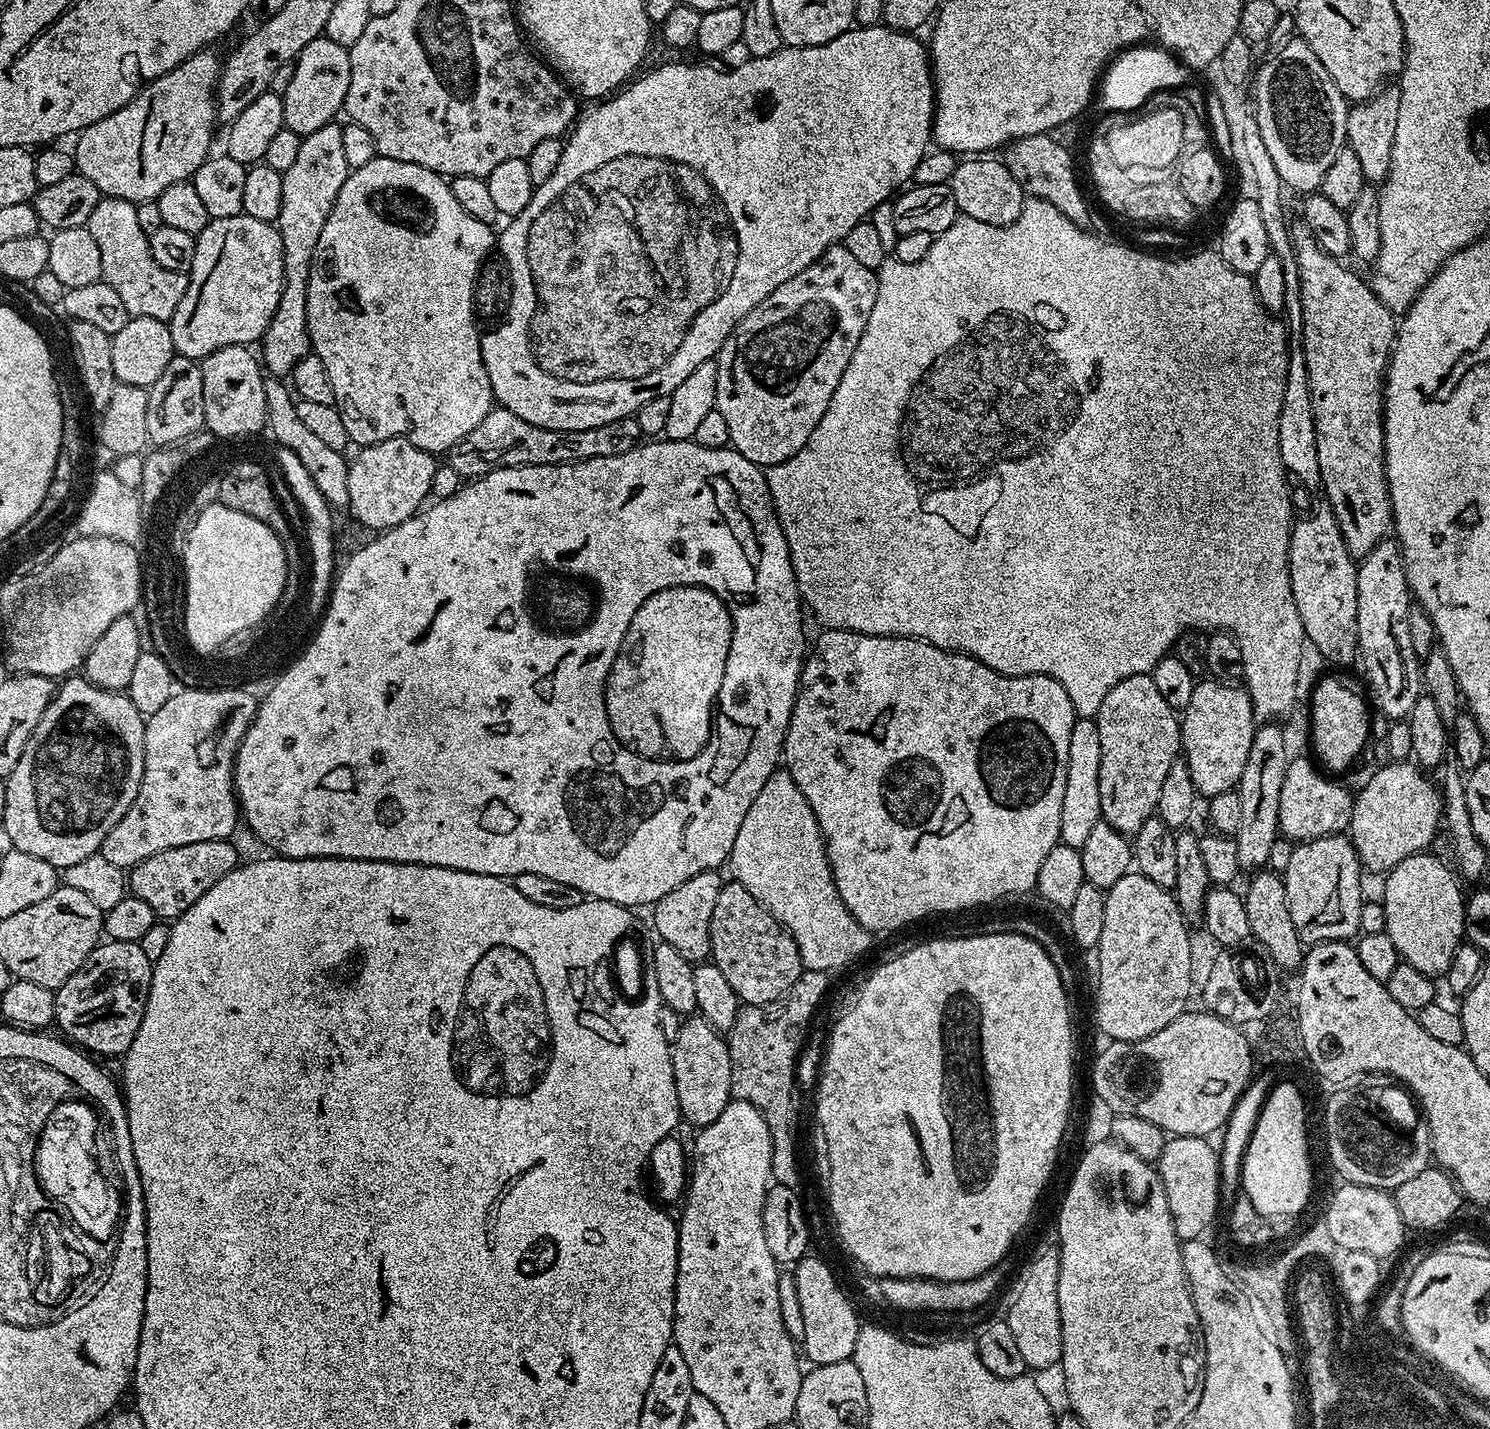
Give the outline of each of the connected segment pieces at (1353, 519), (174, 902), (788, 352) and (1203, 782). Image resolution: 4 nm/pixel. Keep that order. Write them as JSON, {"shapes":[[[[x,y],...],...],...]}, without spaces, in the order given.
{"shapes":[[[[1300,222],[1291,229],[1292,244],[1296,249],[1297,264],[1301,272],[1301,304],[1302,318],[1304,319],[1304,354],[1306,370],[1309,374],[1310,394],[1313,398],[1314,428],[1317,431],[1318,470],[1320,471],[1320,485],[1323,499],[1328,509],[1334,514],[1338,522],[1338,530],[1342,530],[1342,538],[1346,542],[1346,550],[1351,554],[1353,560],[1363,560],[1374,546],[1378,546],[1393,531],[1392,526],[1392,503],[1388,493],[1388,483],[1384,473],[1384,378],[1388,370],[1388,357],[1392,355],[1392,345],[1396,343],[1396,329],[1398,327],[1397,317],[1384,303],[1372,292],[1371,285],[1358,276],[1355,276],[1350,269],[1337,257],[1326,254],[1312,237],[1309,228]]],[[[231,839],[211,840],[210,842],[190,842],[190,846],[174,846],[170,850],[158,850],[158,854],[150,854],[146,862],[138,862],[127,873],[127,891],[131,895],[142,898],[154,910],[157,918],[171,922],[181,916],[214,882],[226,878],[230,870],[234,870],[242,860],[236,853]]],[[[833,246],[827,248],[813,264],[806,266],[806,270],[802,270],[798,274],[794,274],[794,278],[782,282],[782,286],[778,286],[778,290],[774,290],[762,302],[758,302],[758,306],[754,306],[750,310],[750,314],[746,314],[746,318],[742,318],[742,322],[728,335],[728,339],[725,340],[715,357],[718,370],[715,411],[720,412],[722,418],[726,418],[726,427],[730,429],[731,447],[746,458],[750,458],[750,462],[761,466],[771,466],[778,462],[786,462],[794,454],[798,454],[798,450],[802,450],[802,446],[806,446],[810,434],[814,434],[814,430],[822,422],[822,414],[826,414],[826,406],[830,406],[830,398],[834,398],[834,390],[838,390],[838,382],[842,382],[842,374],[846,374],[846,366],[850,366],[850,358],[854,358],[854,350],[858,350],[860,339],[866,330],[866,322],[870,322],[870,310],[874,310],[877,298],[876,272],[871,268],[861,266],[850,255],[850,250],[846,250],[842,246]]],[[[1204,678],[1196,683],[1194,694],[1190,694],[1190,706],[1182,709],[1180,747],[1182,759],[1186,762],[1190,778],[1194,780],[1194,786],[1201,797],[1211,798],[1233,791],[1239,785],[1242,770],[1246,770],[1246,758],[1250,758],[1250,746],[1257,727],[1258,721],[1252,714],[1252,699],[1243,687],[1215,678]]]]}

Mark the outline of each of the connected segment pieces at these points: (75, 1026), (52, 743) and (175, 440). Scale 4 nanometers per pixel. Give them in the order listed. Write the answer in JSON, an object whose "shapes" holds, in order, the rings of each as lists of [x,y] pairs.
{"shapes":[[[[108,940],[97,944],[79,970],[61,988],[55,989],[55,1023],[65,1032],[61,1033],[89,1053],[123,1057],[144,1017],[152,965],[153,961],[142,954],[137,942]]],[[[80,674],[69,675],[57,687],[55,696],[26,742],[22,758],[18,758],[18,766],[14,766],[3,785],[6,806],[2,816],[9,845],[26,854],[34,854],[34,858],[42,858],[42,862],[50,862],[50,866],[58,870],[68,869],[99,853],[106,834],[110,834],[122,814],[130,810],[140,789],[144,773],[145,723],[138,706],[134,706],[124,692],[99,688]]],[[[173,355],[170,366],[162,370],[162,378],[148,389],[146,406],[148,438],[156,446],[176,446],[188,436],[204,428],[202,410],[202,370],[197,361],[185,356]]]]}

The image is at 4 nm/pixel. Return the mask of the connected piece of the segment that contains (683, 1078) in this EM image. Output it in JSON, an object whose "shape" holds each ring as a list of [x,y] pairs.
{"shape":[[[693,1014],[681,1023],[678,1030],[678,1038],[670,1041],[672,1050],[672,1065],[674,1066],[674,1086],[678,1090],[678,1106],[683,1123],[692,1125],[699,1130],[710,1126],[726,1110],[729,1100],[732,1099],[732,1087],[730,1086],[730,1050],[727,1039],[716,1031],[710,1022],[706,1022],[703,1016]]]}

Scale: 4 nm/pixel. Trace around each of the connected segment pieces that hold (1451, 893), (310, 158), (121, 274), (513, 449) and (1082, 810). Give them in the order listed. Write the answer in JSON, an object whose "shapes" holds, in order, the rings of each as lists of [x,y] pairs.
{"shapes":[[[[1417,854],[1398,862],[1392,871],[1387,873],[1384,884],[1384,896],[1382,903],[1386,914],[1386,926],[1390,942],[1394,942],[1397,954],[1403,963],[1414,966],[1414,970],[1420,970],[1422,974],[1433,978],[1440,978],[1447,973],[1450,962],[1454,958],[1457,948],[1464,940],[1464,902],[1465,893],[1460,893],[1456,885],[1457,877],[1453,869],[1448,868],[1436,856],[1432,854]]],[[[333,122],[322,126],[322,130],[314,130],[314,134],[303,137],[302,146],[298,149],[294,166],[290,166],[290,170],[282,173],[282,210],[274,223],[279,228],[282,238],[284,285],[282,286],[282,298],[278,302],[278,310],[262,337],[262,345],[264,344],[262,364],[273,377],[287,377],[291,373],[292,367],[302,357],[312,352],[312,343],[306,322],[306,294],[308,293],[310,266],[314,258],[314,250],[318,246],[318,238],[322,238],[322,226],[326,226],[326,222],[334,210],[336,199],[346,182],[349,171],[346,153],[342,147],[342,127],[339,123]]],[[[104,196],[86,227],[90,234],[94,234],[94,242],[98,242],[98,254],[102,254],[102,279],[118,290],[129,317],[158,318],[165,322],[171,320],[174,310],[178,310],[178,302],[182,302],[182,294],[186,294],[188,273],[166,270],[166,266],[158,266],[158,262],[154,262],[148,235],[142,226],[138,226],[136,204],[131,200]]],[[[496,406],[486,414],[486,418],[482,418],[482,422],[478,422],[478,426],[474,426],[474,430],[470,430],[470,434],[466,434],[466,438],[448,449],[446,463],[454,466],[462,478],[479,478],[499,468],[521,468],[531,464],[576,464],[590,458],[610,458],[614,454],[626,454],[641,440],[642,433],[635,415],[623,416],[614,422],[606,422],[606,426],[594,426],[590,430],[550,430],[534,426],[526,422],[526,418],[518,418],[518,414]]],[[[1077,719],[1074,730],[1070,730],[1070,758],[1066,762],[1066,794],[1062,794],[1059,843],[1079,849],[1086,842],[1086,838],[1090,838],[1090,830],[1094,830],[1094,826],[1101,823],[1098,798],[1098,770],[1101,766],[1102,742],[1098,739],[1095,719]]]]}

